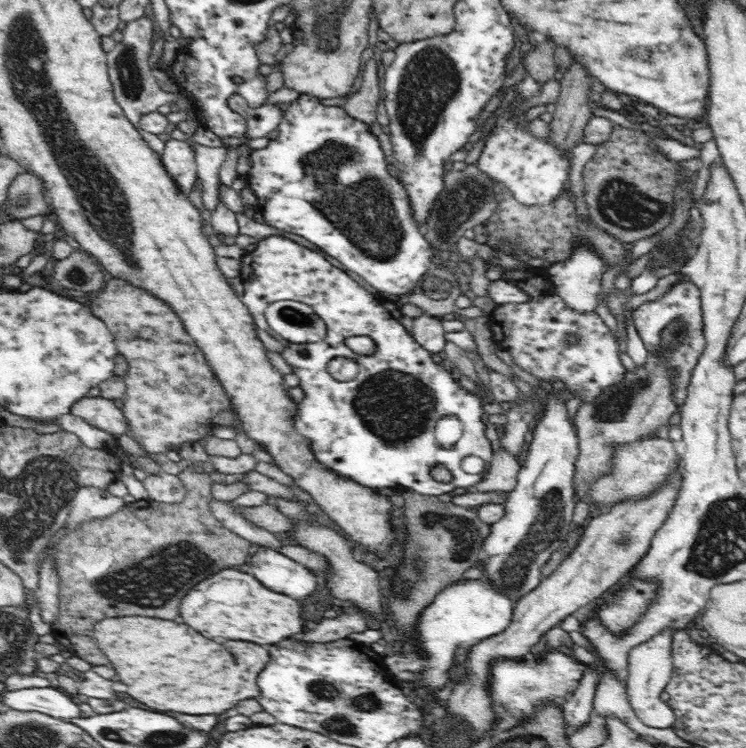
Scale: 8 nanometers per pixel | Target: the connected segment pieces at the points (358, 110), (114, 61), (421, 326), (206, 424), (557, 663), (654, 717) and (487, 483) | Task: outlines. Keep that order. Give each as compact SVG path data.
M372 57L366 62L363 83L359 90L349 96L343 109L355 119L370 125L376 121L376 106L382 102L380 98L380 77L378 77L378 61Z
M144 16L137 18L132 22L127 22L123 30L123 38L117 43L116 47L112 52L108 52L106 67L113 86L113 93L116 102L123 108L126 118L137 127L137 131L141 134L141 137L145 139L148 146L162 156L164 152L165 142L161 141L159 137L152 133L144 131L140 127L140 119L145 114L157 111L162 104L174 103L174 105L180 106L180 110L193 108L193 104L190 100L186 99L182 93L167 93L162 90L156 78L154 77L154 70L148 63L148 58L151 56L153 48L152 39L155 37L155 26L154 22Z
M422 314L414 318L414 328L412 336L419 345L422 345L430 354L438 354L445 349L446 339L444 339L444 330L442 320L428 314Z
M112 278L105 282L101 290L102 292L91 300L89 308L92 315L106 324L113 334L117 351L127 360L128 372L123 376L126 392L121 399L124 404L122 412L128 424L126 431L146 450L146 454L130 457L128 462L133 468L143 470L147 475L161 474L160 465L154 461L154 454L165 453L167 448L178 452L179 446L185 445L186 442L199 442L199 439L208 438L215 427L211 418L222 410L232 410L230 398L227 397L226 390L221 386L215 372L210 369L204 353L195 344L195 340L188 334L170 305L120 278Z
M548 649L545 655L541 657L527 657L521 661L504 657L495 658L490 667L489 676L489 682L491 682L489 684L489 695L490 698L493 698L493 711L498 714L495 716L495 730L505 732L522 725L522 720L526 720L526 718L534 718L534 712L536 712L534 708L538 708L546 700L562 705L578 688L580 680L582 680L582 674L584 674L584 668L586 668L586 664L558 651L558 649Z
M666 628L654 638L630 648L628 654L628 678L626 678L626 693L635 715L654 730L670 730L675 723L674 711L660 699L672 676L673 660L671 657L672 635L678 630Z
M495 444L488 472L482 476L482 480L479 480L473 487L469 487L468 492L512 492L518 480L519 468L519 459Z

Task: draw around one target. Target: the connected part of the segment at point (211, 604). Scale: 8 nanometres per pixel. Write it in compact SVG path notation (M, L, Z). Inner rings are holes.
M238 568L219 570L212 578L206 578L194 586L180 604L180 616L192 628L206 638L248 640L256 644L277 645L284 638L305 630L305 601L294 600L286 594L266 590L260 581Z

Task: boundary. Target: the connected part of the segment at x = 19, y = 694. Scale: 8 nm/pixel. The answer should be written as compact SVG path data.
M24 688L3 693L4 708L24 712L36 711L51 716L53 719L78 718L80 708L70 695L60 688Z

